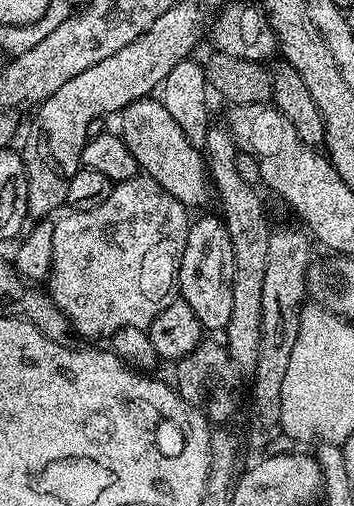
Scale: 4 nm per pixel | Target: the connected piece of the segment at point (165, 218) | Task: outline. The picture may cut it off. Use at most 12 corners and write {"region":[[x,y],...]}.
{"region":[[137,173],[55,220],[46,290],[77,336],[148,328],[168,303],[144,231],[189,208]]}

